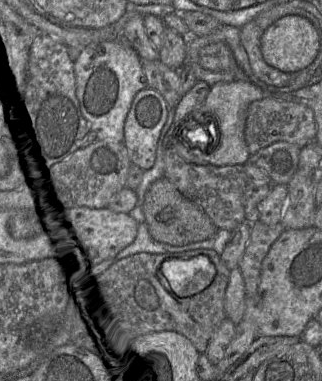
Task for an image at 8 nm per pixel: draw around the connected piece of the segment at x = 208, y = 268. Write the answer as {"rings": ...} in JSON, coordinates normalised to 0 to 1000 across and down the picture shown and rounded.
{"rings":[[[630,672],[581,682],[519,680],[491,706],[506,753],[543,782],[584,782],[640,759],[665,735],[671,706]]]}

